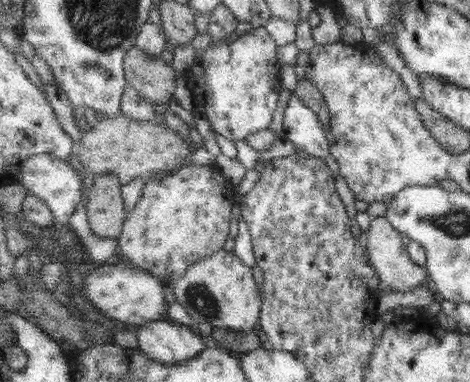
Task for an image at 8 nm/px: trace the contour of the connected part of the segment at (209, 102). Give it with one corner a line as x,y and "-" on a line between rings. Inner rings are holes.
263,28
259,31
242,30
232,38
216,39
215,45
208,47
203,52
195,54
190,70
185,77
185,84
192,92
193,105
196,112
208,119
215,133
220,133
228,140
245,140
250,134
268,130
280,98
280,61
278,44

